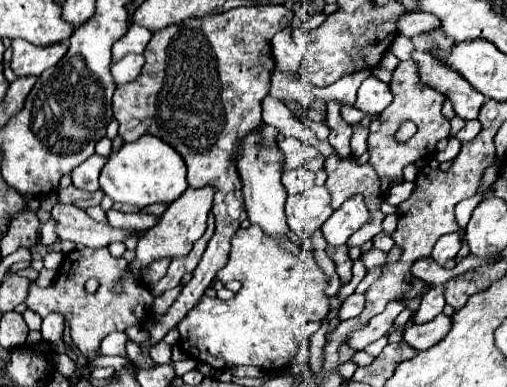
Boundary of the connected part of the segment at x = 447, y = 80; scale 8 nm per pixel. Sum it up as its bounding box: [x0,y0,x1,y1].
[413,53,485,121]

